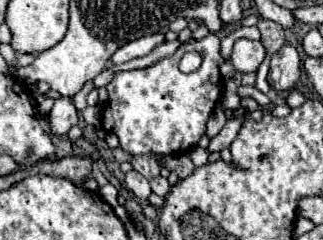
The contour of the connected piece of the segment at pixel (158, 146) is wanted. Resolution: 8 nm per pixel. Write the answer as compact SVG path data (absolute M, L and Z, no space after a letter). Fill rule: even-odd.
M208 34L200 42L180 46L170 58L158 60L150 68L118 72L106 86L108 104L102 112L102 126L106 132L118 136L120 148L132 156L130 164L144 178L156 178L160 174L162 160L168 154L188 152L206 134L206 120L222 94L222 78L218 72L218 64L222 62L220 40L218 36ZM190 50L200 52L202 64L196 72L184 74L178 64Z

